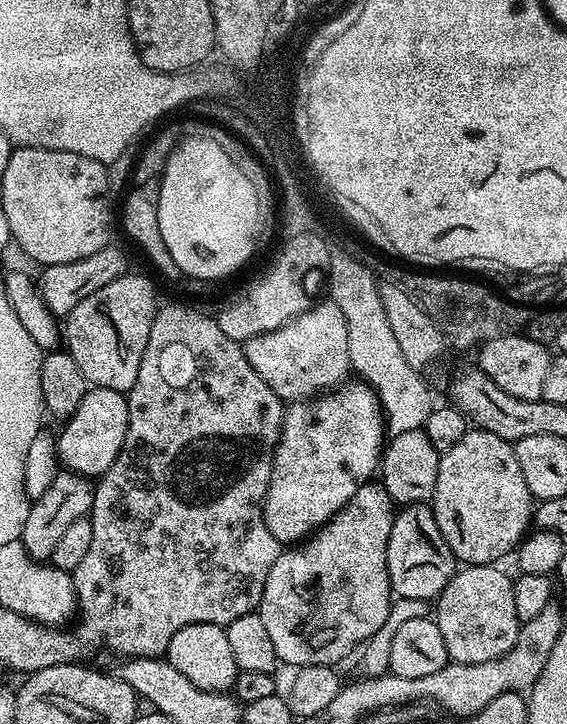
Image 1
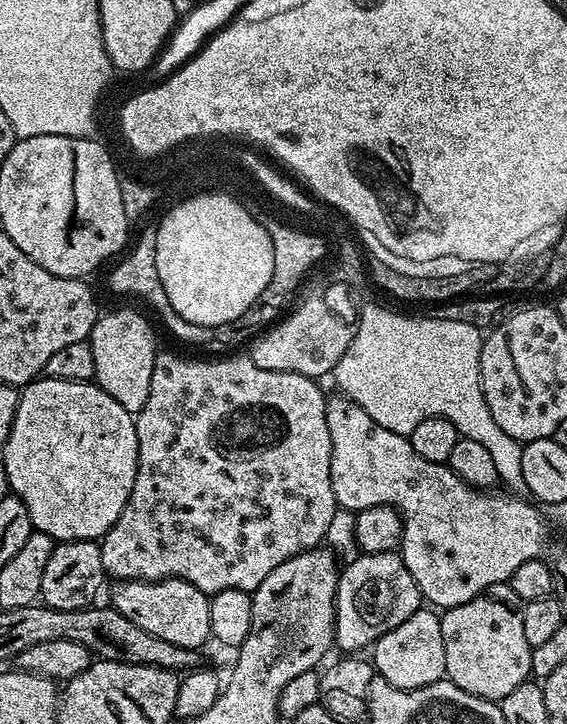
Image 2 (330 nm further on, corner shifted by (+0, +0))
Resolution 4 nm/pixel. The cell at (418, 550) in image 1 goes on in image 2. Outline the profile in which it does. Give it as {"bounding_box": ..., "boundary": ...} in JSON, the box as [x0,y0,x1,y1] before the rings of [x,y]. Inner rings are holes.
{"bounding_box":[334,552,422,654],"boundary":[[[369,552],[357,555],[357,560],[352,560],[348,565],[343,565],[340,572],[340,581],[336,583],[336,635],[334,637],[334,644],[337,649],[341,648],[341,653],[356,654],[361,650],[359,648],[367,649],[369,646],[375,644],[376,640],[382,634],[386,634],[390,630],[394,630],[394,626],[399,626],[400,623],[406,622],[406,618],[410,618],[410,614],[414,614],[420,607],[422,607],[422,597],[418,586],[414,582],[414,578],[410,578],[410,570],[406,570],[404,560],[396,552],[383,552],[382,554],[370,554]]]}

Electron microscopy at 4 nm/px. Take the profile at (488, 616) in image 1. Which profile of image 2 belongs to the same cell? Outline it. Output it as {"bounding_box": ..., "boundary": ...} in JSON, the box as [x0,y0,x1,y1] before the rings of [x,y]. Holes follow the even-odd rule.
{"bounding_box":[440,594,532,702],"boundary":[[[493,594],[475,596],[470,602],[462,602],[462,606],[447,609],[440,616],[442,626],[442,646],[446,646],[445,677],[454,682],[466,694],[474,694],[483,700],[498,702],[532,676],[532,647],[526,642],[526,633],[522,630],[520,608],[515,603],[507,604]]]}

